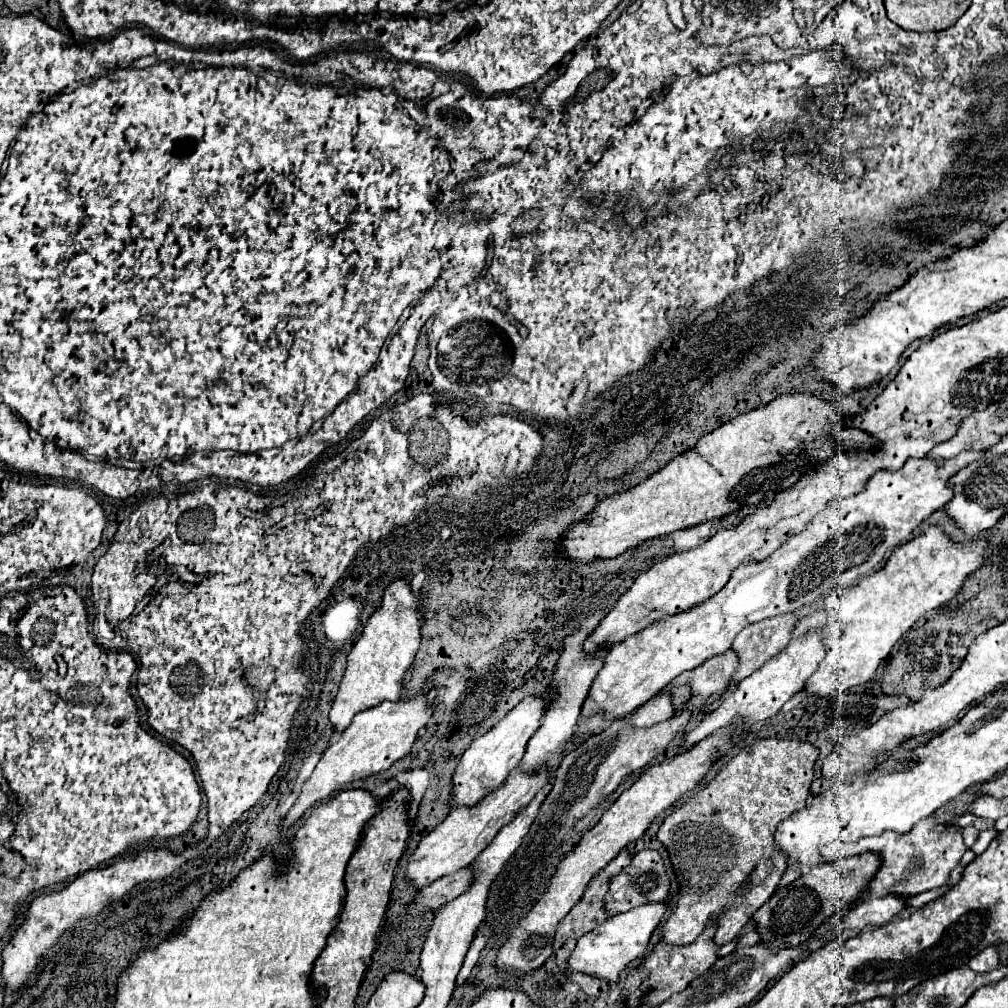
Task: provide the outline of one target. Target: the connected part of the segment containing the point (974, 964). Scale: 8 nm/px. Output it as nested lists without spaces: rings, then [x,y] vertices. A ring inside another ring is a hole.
[[[990,946],[990,948],[982,950],[980,954],[976,954],[970,960],[970,968],[974,972],[990,972],[990,970],[998,968],[998,950],[996,950],[996,946]]]

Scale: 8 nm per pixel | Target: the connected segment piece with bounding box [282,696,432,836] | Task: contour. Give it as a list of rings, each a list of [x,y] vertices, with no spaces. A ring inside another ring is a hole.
[[[422,696],[414,700],[382,702],[370,710],[358,712],[352,718],[352,724],[338,736],[338,740],[326,748],[312,776],[304,782],[296,802],[292,804],[292,808],[284,818],[282,836],[286,836],[286,832],[304,816],[308,808],[312,808],[320,800],[330,798],[340,786],[388,770],[394,762],[404,758],[410,752],[412,744],[416,742],[420,728],[428,724],[430,716],[432,716],[432,706],[428,706]]]

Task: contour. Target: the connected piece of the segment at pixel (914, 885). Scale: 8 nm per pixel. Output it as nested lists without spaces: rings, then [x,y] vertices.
[[[930,816],[926,820],[920,820],[908,834],[884,832],[882,836],[862,838],[856,844],[844,844],[844,846],[840,846],[840,842],[834,842],[830,846],[824,846],[820,854],[824,856],[826,862],[830,862],[830,860],[862,854],[868,850],[878,852],[882,856],[882,866],[876,872],[874,880],[868,884],[868,894],[874,892],[882,896],[884,894],[916,896],[920,892],[946,884],[950,878],[950,872],[960,864],[966,846],[958,830],[946,830],[942,822],[936,822],[936,818]]]

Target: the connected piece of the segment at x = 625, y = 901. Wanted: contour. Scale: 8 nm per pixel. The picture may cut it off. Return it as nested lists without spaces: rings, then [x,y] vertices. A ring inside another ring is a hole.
[[[642,850],[632,858],[630,866],[622,874],[614,876],[614,880],[610,882],[610,892],[606,894],[606,908],[610,910],[610,914],[618,914],[618,912],[626,912],[636,906],[648,904],[648,902],[662,902],[668,896],[670,896],[670,878],[668,878],[660,852]]]

